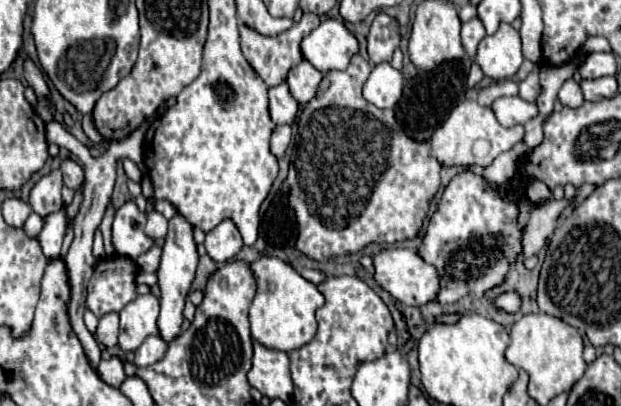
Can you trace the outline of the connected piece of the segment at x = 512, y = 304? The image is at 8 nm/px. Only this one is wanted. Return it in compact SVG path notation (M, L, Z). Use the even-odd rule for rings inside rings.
M505 293L505 295L499 295L497 297L497 305L503 309L503 311L509 311L509 313L515 313L521 305L519 297L515 293Z

